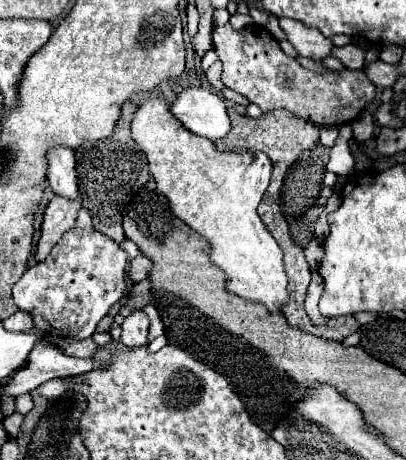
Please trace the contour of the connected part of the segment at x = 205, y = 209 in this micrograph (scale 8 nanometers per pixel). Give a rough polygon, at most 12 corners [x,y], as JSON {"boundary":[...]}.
{"boundary":[[161,98],[131,124],[157,190],[227,290],[281,312],[263,152],[219,152]]}

